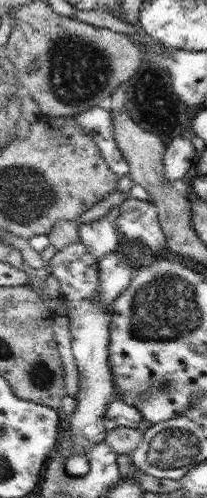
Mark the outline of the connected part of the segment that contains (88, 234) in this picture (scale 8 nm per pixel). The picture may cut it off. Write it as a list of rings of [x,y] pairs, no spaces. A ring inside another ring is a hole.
[[[113,207],[98,221],[78,225],[78,233],[82,243],[89,249],[90,253],[100,261],[107,257],[119,245],[119,237],[116,231],[117,217],[120,207]]]

